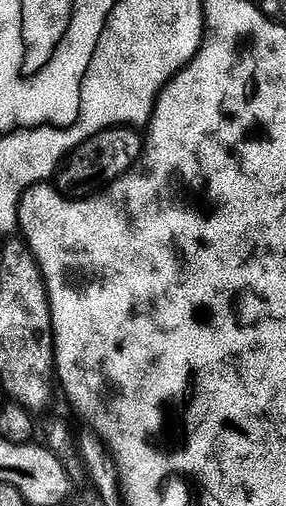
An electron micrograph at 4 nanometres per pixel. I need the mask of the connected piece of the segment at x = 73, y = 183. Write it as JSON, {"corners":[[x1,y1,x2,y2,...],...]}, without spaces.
{"corners":[[132,126,109,127,95,137,80,143,65,156,55,172,55,186,70,199,87,199,105,190,110,183,123,177,141,159,143,135]]}

